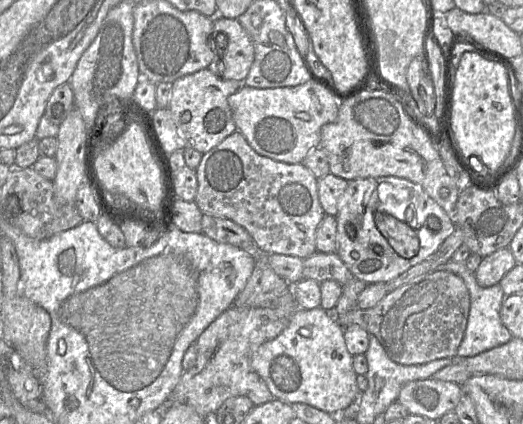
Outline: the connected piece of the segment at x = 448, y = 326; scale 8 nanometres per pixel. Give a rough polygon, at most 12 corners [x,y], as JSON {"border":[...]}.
{"border":[[418,276],[374,307],[335,316],[389,359],[457,356],[470,310],[463,279]]}

